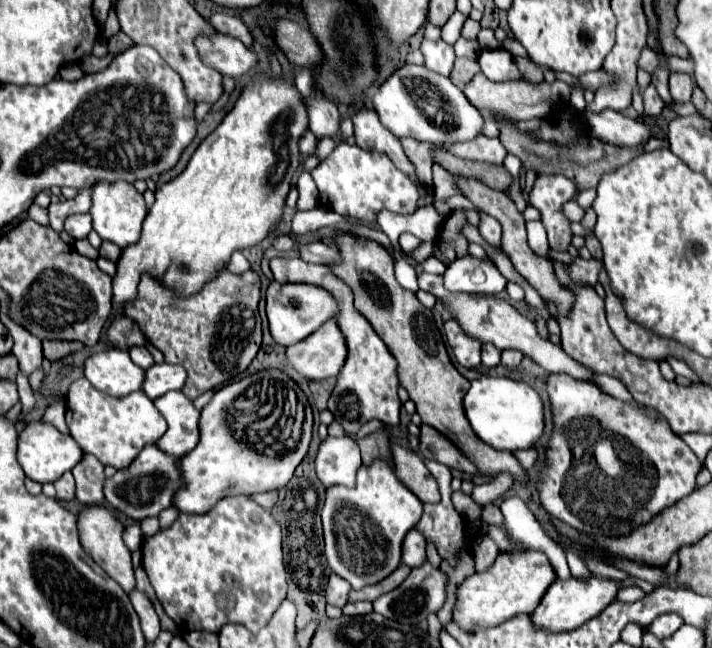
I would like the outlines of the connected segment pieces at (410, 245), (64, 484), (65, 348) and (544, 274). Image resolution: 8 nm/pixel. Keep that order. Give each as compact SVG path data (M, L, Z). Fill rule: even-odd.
M402 234L402 236L400 236L400 248L402 248L404 252L414 252L420 244L422 244L420 238L416 238L414 234Z
M66 472L60 480L54 482L58 490L58 500L72 500L74 498L74 476L72 472Z
M44 340L44 356L48 360L60 360L70 352L84 348L82 342L66 342L66 340Z
M454 176L456 178L456 188L462 192L462 196L466 196L480 212L486 212L490 216L494 216L500 224L502 224L502 250L508 254L510 262L514 264L514 268L538 290L538 294L544 298L544 300L556 300L556 304L560 306L560 312L568 312L570 306L572 306L572 294L566 292L558 282L556 282L556 276L554 276L554 270L552 270L552 262L550 260L544 260L544 258L536 258L536 254L530 252L528 244L526 244L526 228L524 228L524 218L522 214L518 212L514 200L504 192L504 190L494 190L490 186L486 186L484 182L480 182L478 178L474 176Z

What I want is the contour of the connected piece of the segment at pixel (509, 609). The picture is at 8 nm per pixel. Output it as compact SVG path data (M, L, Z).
M500 552L488 570L476 572L458 584L452 622L456 622L462 630L472 632L494 628L518 614L530 614L554 580L556 574L544 552Z

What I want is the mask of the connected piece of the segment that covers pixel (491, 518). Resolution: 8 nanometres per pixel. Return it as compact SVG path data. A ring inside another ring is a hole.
M493 504L483 508L481 519L489 525L496 526L502 526L504 522L504 518L500 509Z

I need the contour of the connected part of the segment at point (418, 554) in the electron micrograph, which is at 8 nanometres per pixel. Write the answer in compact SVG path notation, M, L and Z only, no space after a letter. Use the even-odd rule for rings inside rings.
M410 530L402 544L402 562L410 568L420 566L426 560L426 538L418 530Z

